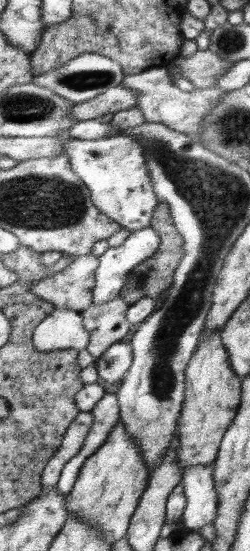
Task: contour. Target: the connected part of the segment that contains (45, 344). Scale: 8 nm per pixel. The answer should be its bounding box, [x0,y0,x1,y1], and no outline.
[35,308,91,353]

